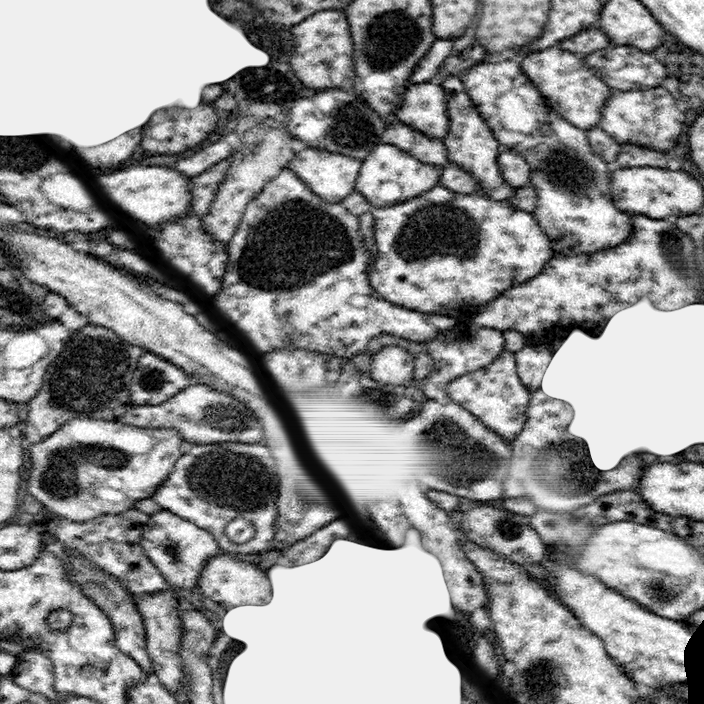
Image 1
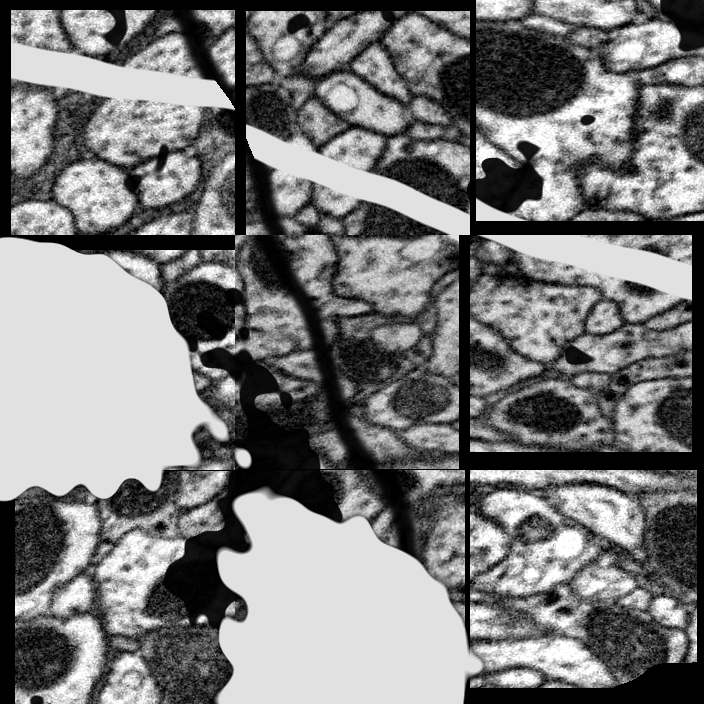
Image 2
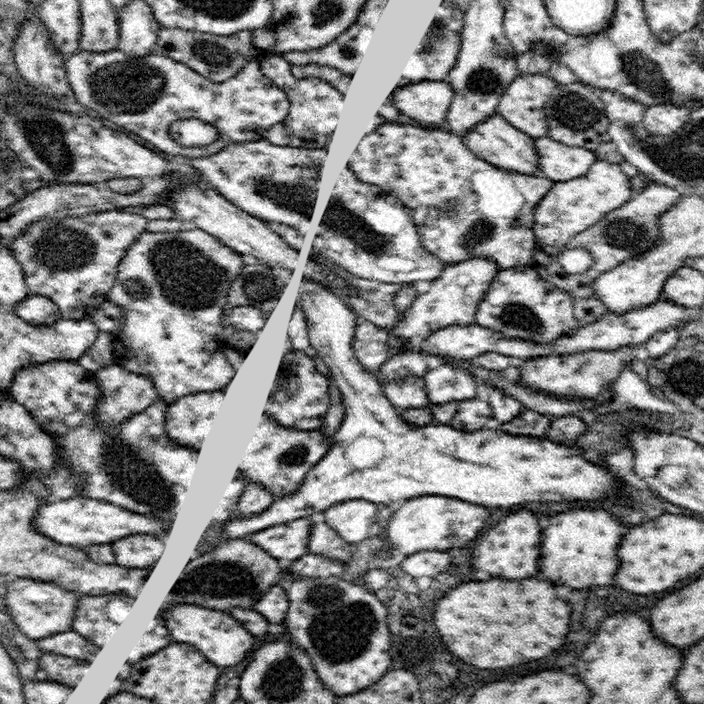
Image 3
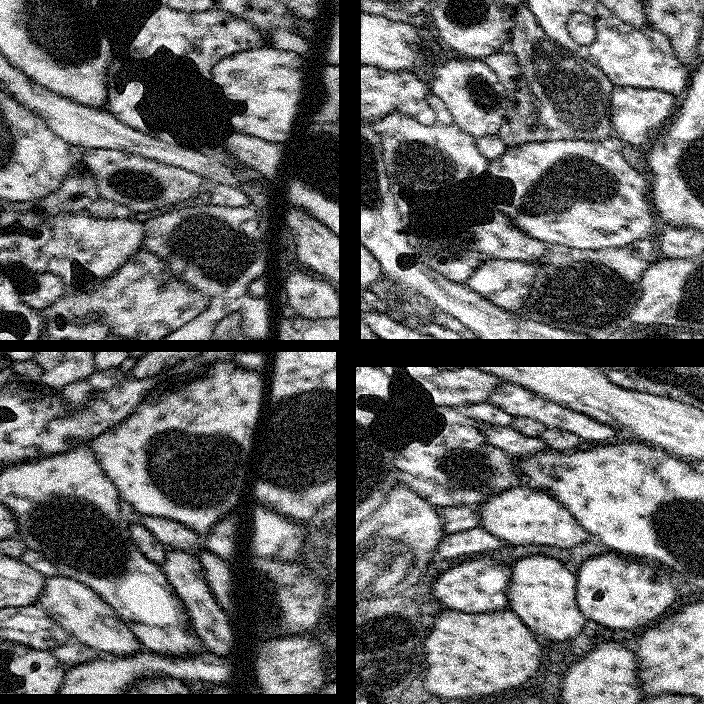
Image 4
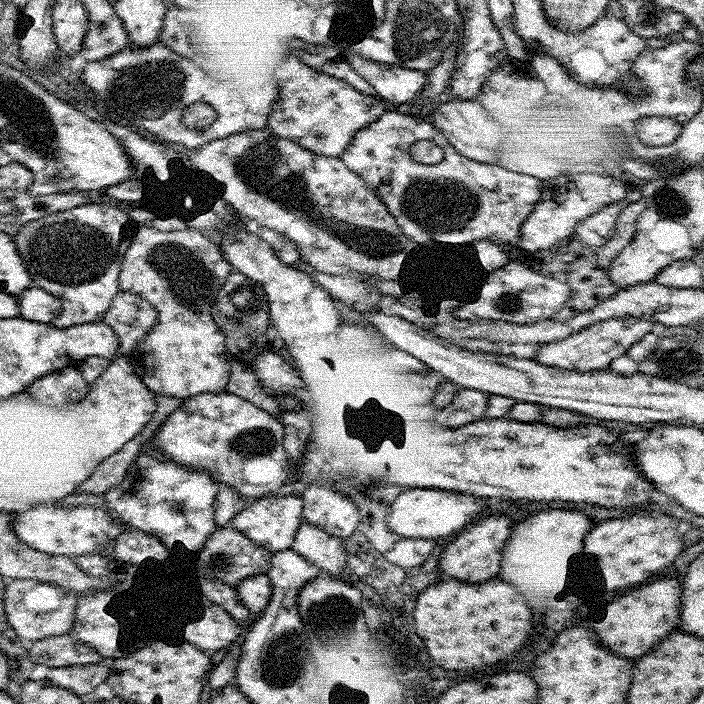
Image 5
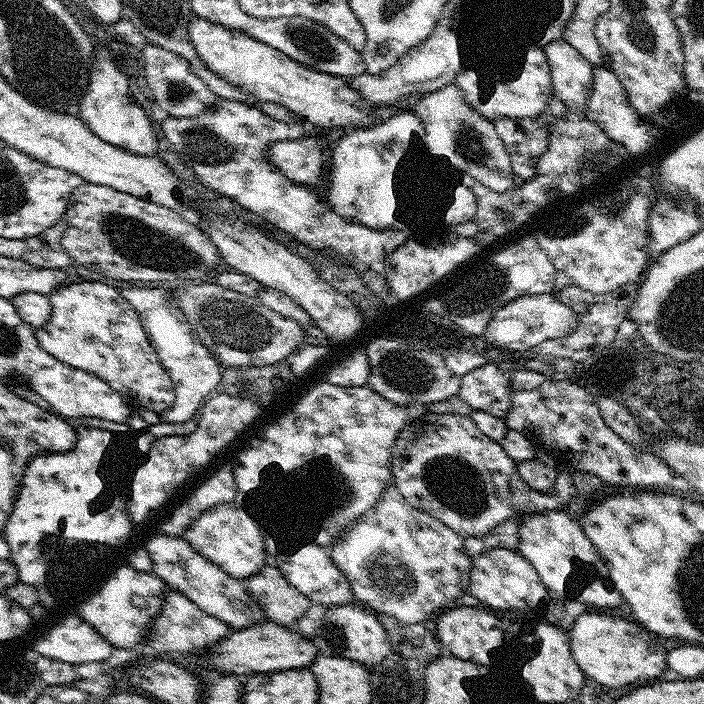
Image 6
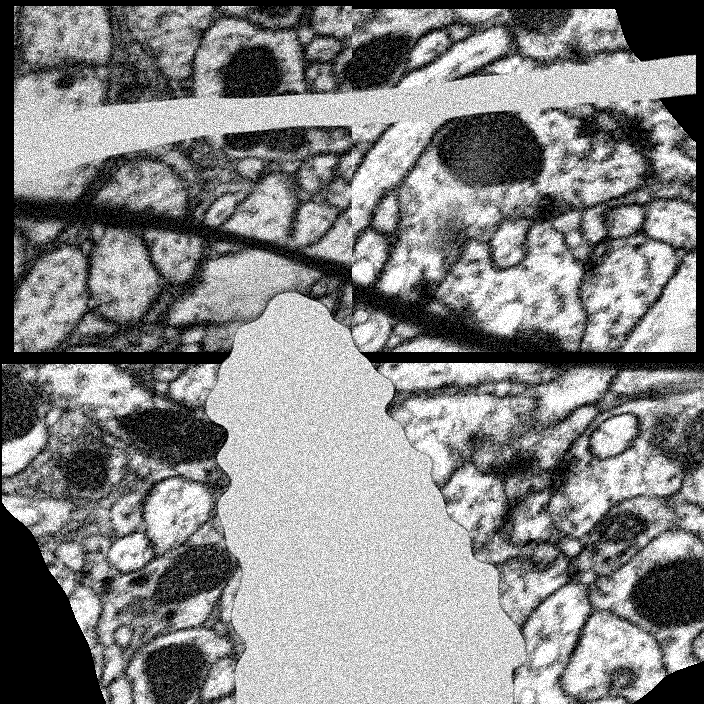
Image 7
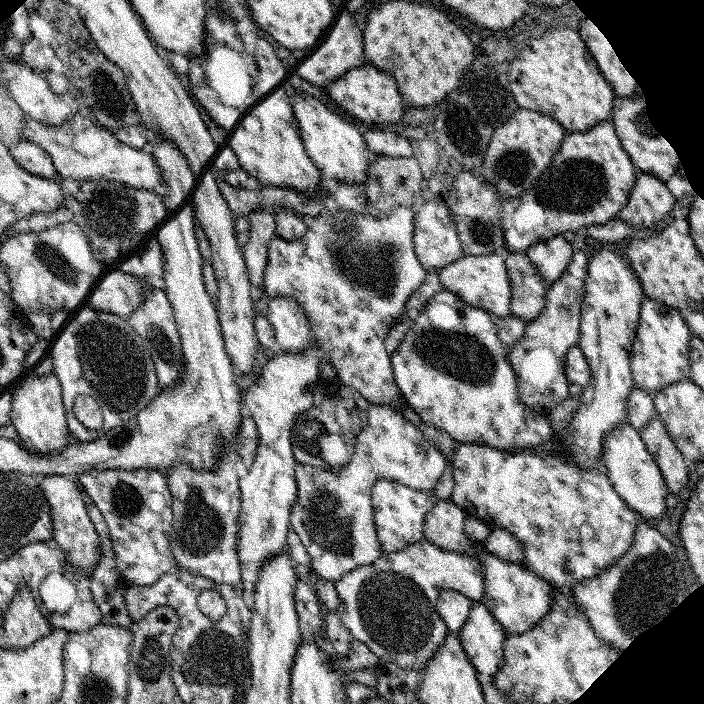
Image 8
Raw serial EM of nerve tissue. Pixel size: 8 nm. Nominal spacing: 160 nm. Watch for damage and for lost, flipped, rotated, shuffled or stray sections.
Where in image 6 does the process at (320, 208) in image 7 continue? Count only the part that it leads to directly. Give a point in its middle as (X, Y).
(311, 569)

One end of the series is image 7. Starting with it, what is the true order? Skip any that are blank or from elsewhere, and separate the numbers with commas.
7, 3, 5, 8, 1, 4, 2, 6

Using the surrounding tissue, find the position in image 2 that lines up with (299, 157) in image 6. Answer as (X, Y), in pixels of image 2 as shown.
(443, 563)

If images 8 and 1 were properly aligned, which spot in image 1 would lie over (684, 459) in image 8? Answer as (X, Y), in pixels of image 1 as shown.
(656, 144)

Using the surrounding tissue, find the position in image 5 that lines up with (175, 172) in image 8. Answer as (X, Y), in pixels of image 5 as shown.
(578, 360)

